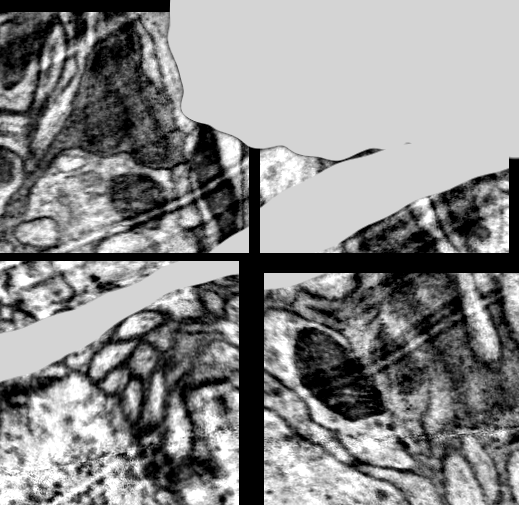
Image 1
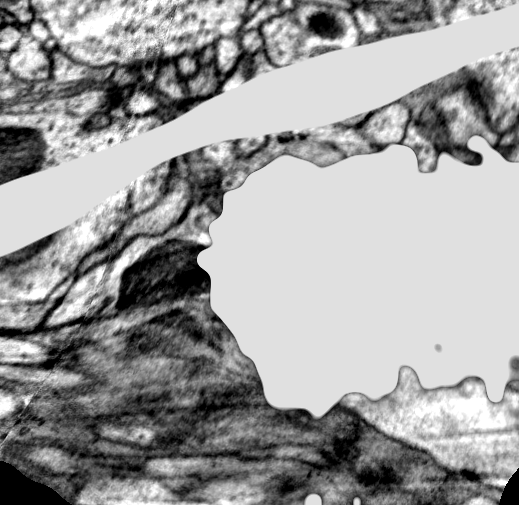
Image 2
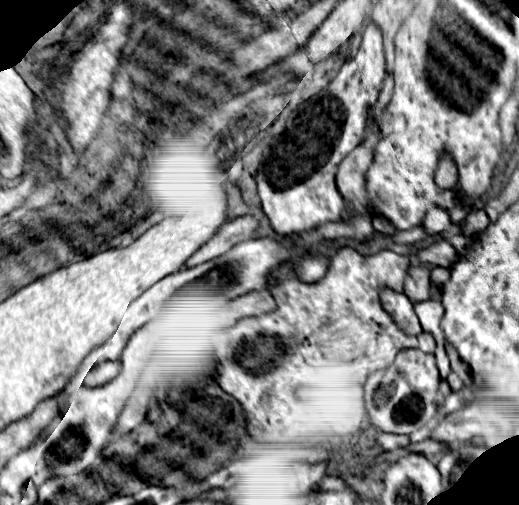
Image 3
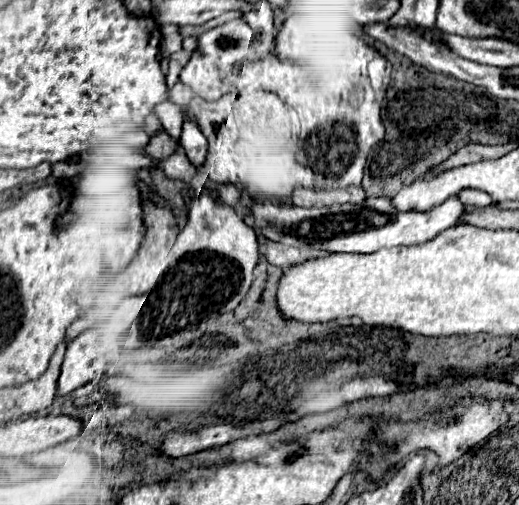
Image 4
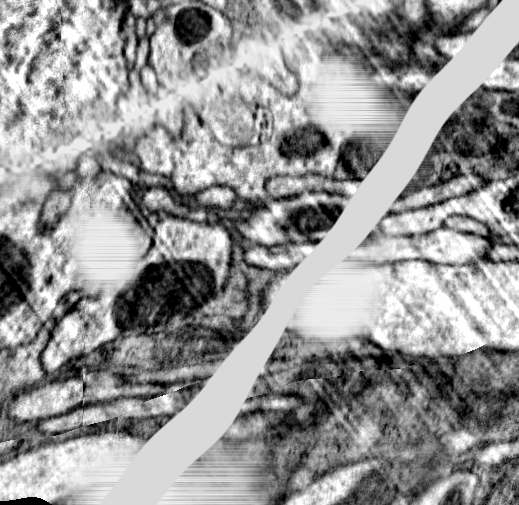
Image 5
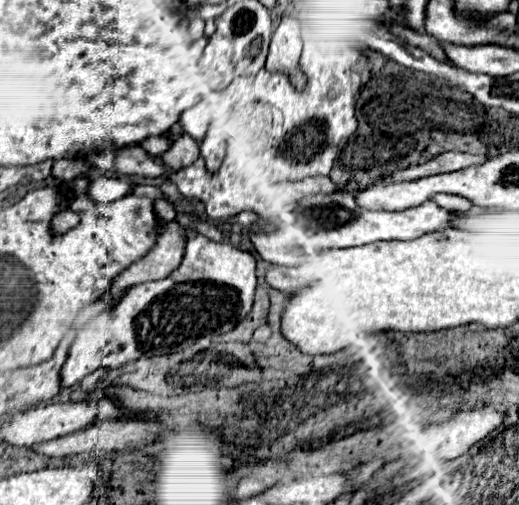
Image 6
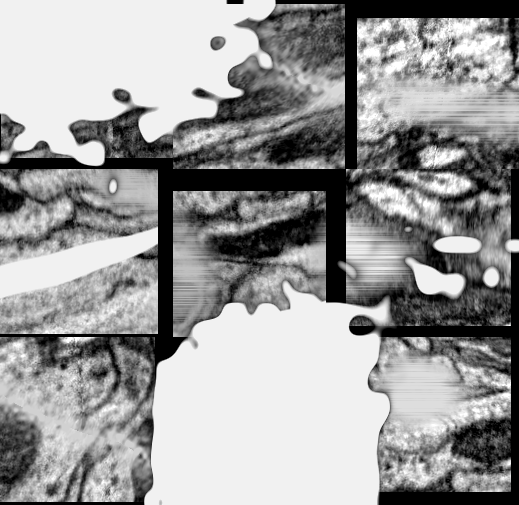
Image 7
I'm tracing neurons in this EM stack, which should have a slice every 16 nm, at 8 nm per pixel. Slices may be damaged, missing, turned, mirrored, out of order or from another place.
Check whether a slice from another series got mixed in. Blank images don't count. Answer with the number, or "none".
none

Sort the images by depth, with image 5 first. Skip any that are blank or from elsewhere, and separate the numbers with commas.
5, 3, 6, 2, 4, 1, 7

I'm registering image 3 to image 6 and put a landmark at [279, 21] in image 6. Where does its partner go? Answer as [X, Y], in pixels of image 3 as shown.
[362, 425]

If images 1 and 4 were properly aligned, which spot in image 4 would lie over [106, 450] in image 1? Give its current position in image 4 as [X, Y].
[99, 118]

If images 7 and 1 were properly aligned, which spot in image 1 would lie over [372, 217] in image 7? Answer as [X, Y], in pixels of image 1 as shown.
[69, 127]

